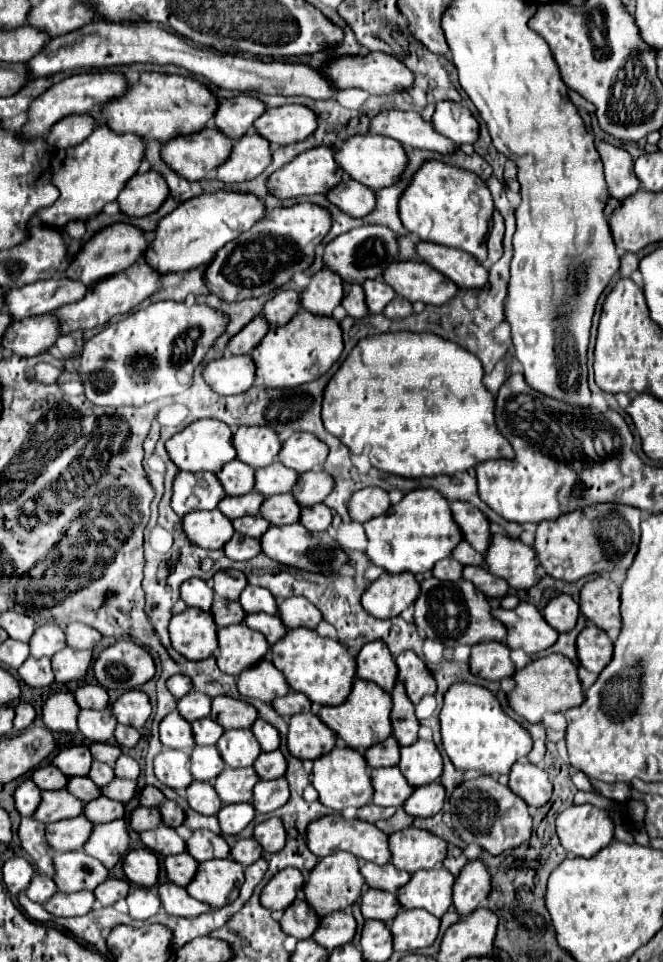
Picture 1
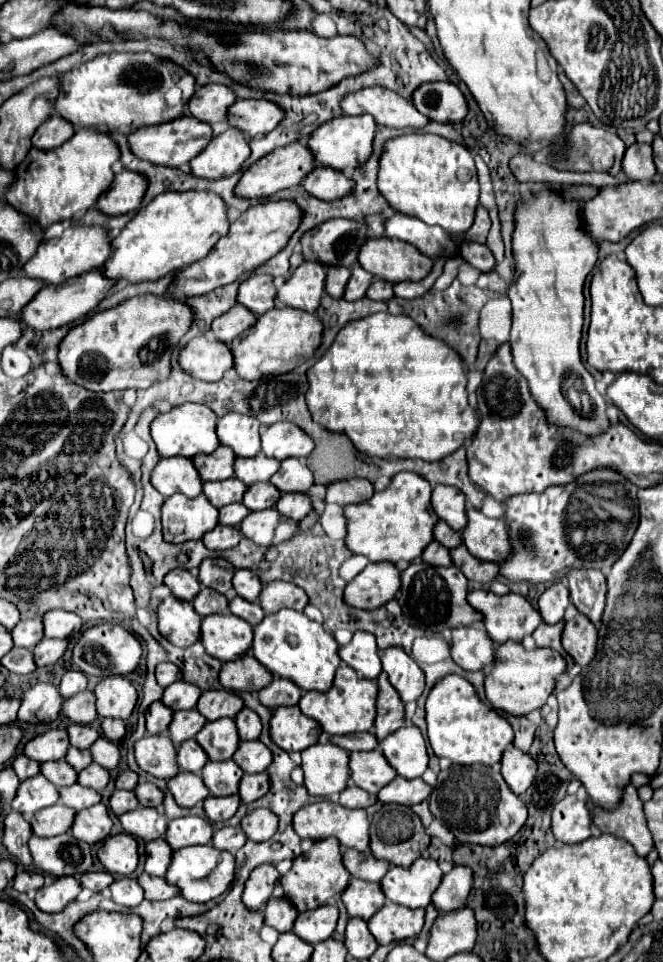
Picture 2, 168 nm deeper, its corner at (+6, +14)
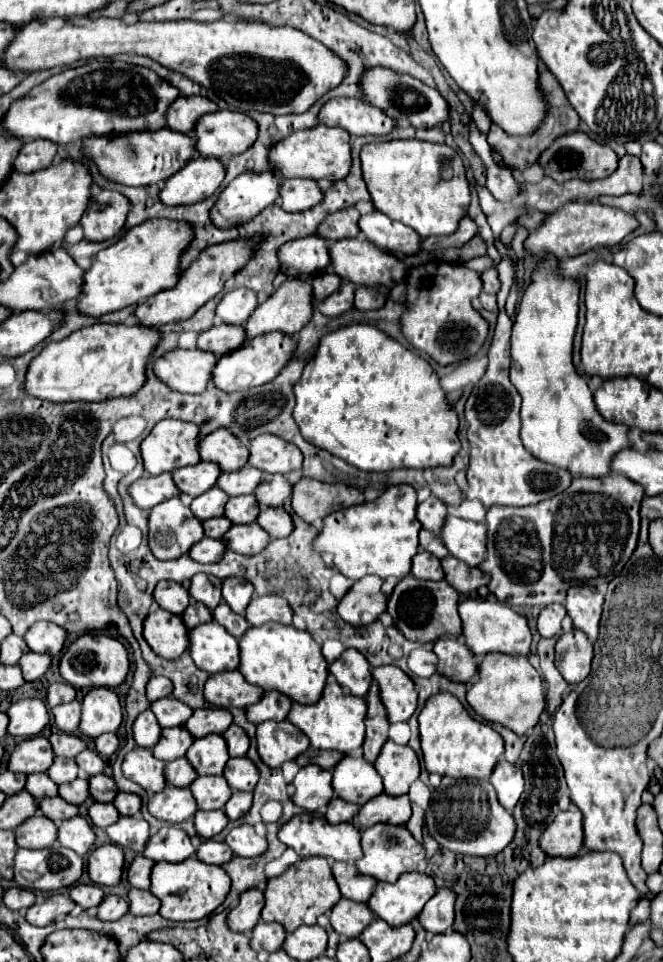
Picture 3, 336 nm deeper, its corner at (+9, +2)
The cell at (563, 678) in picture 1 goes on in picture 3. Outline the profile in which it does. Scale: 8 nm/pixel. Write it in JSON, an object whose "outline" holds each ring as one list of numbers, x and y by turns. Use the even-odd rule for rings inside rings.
{"outline":[[500,652,486,654,484,660,478,664,476,676,478,680,468,690,466,700,478,716,482,716,488,722,496,722,510,728,516,736,524,736,530,728,538,724,538,718,546,708,542,692,542,676,528,662,526,656,508,656]]}

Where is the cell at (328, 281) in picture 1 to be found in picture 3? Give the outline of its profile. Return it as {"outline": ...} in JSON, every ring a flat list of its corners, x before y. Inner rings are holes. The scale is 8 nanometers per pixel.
{"outline":[[288,278,278,290,274,290,274,294,266,302,258,304,258,308,252,312,252,316,242,326,246,330,246,338,256,338,260,334,274,332,274,330,292,336,308,324,310,316,312,316,312,286,304,280]]}

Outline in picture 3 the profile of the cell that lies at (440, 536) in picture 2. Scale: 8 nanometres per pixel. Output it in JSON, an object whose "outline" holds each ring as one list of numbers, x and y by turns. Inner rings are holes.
{"outline":[[420,530,420,536,418,538,420,538,420,550,426,550,426,552,434,554,436,558,448,556,448,550,444,548,440,536,436,536,436,534,428,532,428,530]]}

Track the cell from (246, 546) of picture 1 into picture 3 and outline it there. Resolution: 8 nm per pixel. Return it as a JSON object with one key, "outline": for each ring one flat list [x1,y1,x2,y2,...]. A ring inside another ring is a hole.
{"outline":[[202,538,200,542,196,542,188,556,200,564,212,564,212,562,220,562,224,556,224,544,220,540,212,540,212,538]]}

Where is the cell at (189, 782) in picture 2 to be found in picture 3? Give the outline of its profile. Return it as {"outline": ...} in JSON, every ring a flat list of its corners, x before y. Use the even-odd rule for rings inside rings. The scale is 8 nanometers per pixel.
{"outline":[[166,786,162,792,148,798,148,812,158,818,172,824,180,824,194,816,196,802,192,800,192,794,188,788,172,788]]}

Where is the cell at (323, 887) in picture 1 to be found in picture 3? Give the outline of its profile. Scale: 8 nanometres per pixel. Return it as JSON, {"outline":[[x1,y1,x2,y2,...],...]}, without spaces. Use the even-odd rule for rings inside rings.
{"outline":[[310,856,294,862,288,866,280,876,268,880,264,890,264,908,262,920,264,922,278,922,284,926,286,932,294,932,302,924,316,924,318,916,332,910,332,906,340,900,338,884,332,876,330,864,324,858]]}

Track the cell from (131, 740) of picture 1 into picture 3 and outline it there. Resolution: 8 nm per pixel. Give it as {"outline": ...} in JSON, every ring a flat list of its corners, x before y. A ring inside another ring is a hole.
{"outline":[[102,734,94,742,96,742,96,752,100,756,104,756,104,758,112,756,118,750,118,738,116,738,116,734]]}

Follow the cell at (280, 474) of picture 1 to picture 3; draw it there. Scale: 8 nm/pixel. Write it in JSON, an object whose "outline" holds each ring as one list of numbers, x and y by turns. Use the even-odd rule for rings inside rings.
{"outline":[[246,464,240,472,222,472,216,486,222,488,228,496,242,496,252,494,256,484,260,484,260,478,262,472]]}

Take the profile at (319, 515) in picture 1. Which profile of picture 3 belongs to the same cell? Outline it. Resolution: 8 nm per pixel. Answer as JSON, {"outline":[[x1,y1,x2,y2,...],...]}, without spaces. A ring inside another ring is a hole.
{"outline":[[278,506,278,508,264,508,258,514,256,522,270,534,270,538,286,538,294,530,292,518,282,506]]}

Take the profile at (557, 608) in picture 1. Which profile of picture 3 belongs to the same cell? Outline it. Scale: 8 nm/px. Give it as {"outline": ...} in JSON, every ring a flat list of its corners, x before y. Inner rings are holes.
{"outline":[[550,604,540,610,538,614,538,632,542,638,552,638,560,634,560,622,566,616,566,610,562,604]]}

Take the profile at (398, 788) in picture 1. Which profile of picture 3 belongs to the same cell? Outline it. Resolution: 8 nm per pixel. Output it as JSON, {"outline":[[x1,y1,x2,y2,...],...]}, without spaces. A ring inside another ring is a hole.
{"outline":[[346,754,332,770,332,786,342,800,362,806,382,794,384,784,380,784,380,776,370,762]]}

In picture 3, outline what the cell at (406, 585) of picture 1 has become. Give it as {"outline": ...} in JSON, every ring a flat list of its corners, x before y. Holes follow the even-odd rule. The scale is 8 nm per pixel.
{"outline":[[366,576,354,582,340,600,338,614,352,626,366,626,386,612,386,600,388,596,382,592,382,580,378,576]]}

